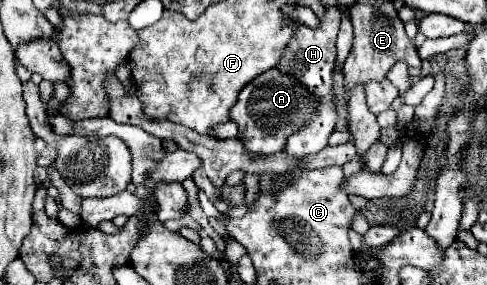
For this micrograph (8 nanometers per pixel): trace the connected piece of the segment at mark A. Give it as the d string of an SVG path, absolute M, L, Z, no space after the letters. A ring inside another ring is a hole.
M273 68L257 76L257 80L251 80L241 90L241 96L231 108L229 118L239 126L237 140L241 140L249 152L257 156L269 156L281 152L287 144L287 138L309 124L309 116L313 116L313 112L317 112L317 100L313 100L313 96L309 96L309 92L305 92L305 88L301 88L293 76L285 76Z

